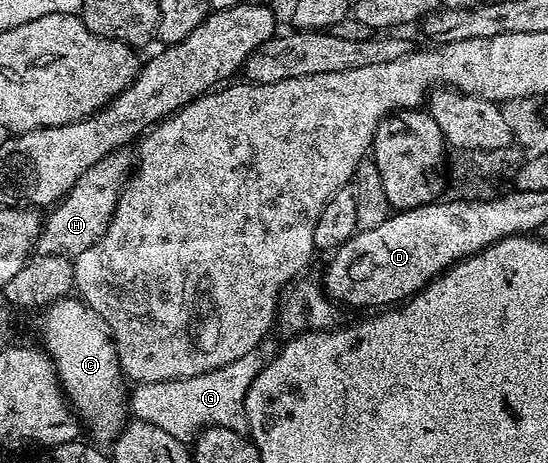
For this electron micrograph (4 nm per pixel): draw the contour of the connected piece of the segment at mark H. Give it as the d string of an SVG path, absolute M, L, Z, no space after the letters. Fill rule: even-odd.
M128 150L113 151L110 155L96 161L87 169L75 185L44 216L41 235L37 239L36 250L43 255L68 255L76 257L83 249L91 249L107 229L111 217L117 208L121 188L131 174L131 155Z

